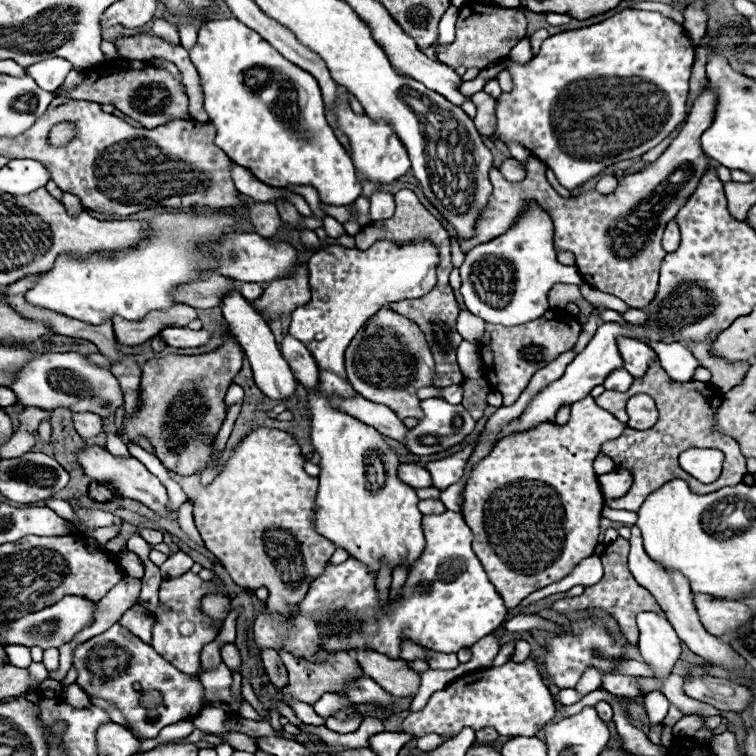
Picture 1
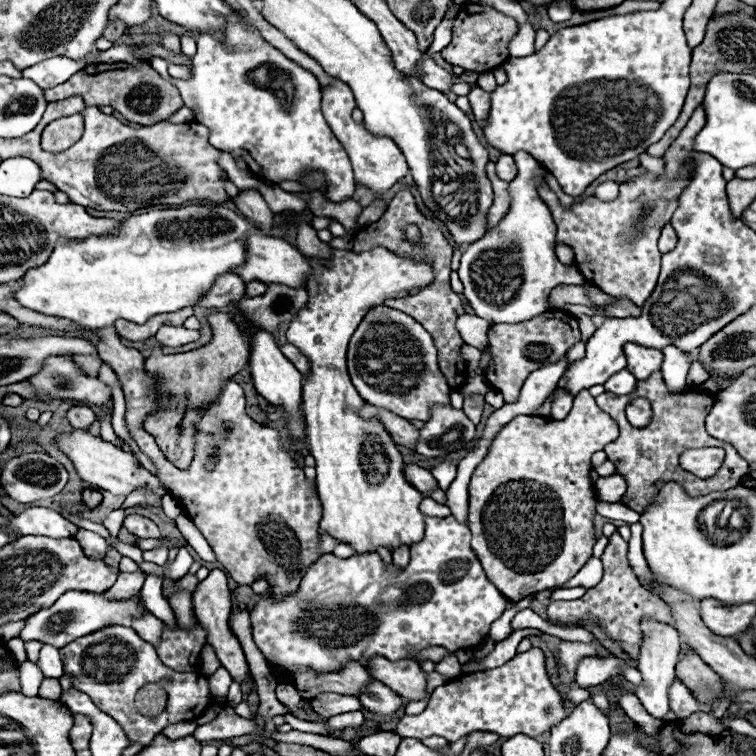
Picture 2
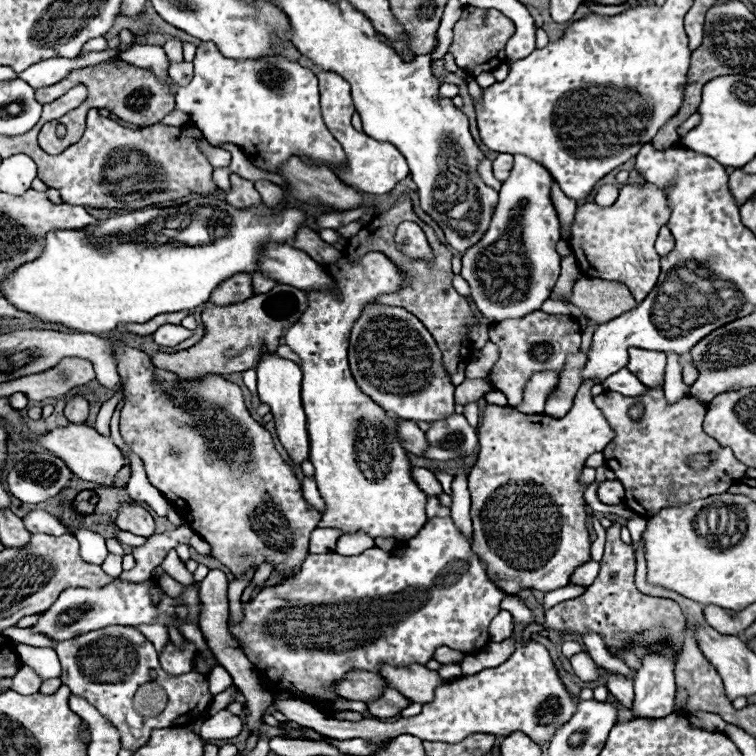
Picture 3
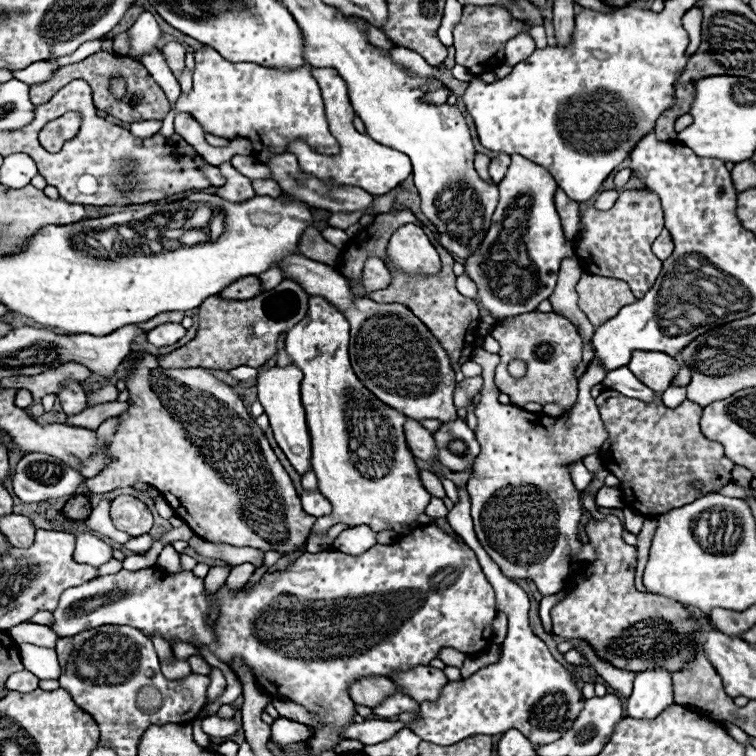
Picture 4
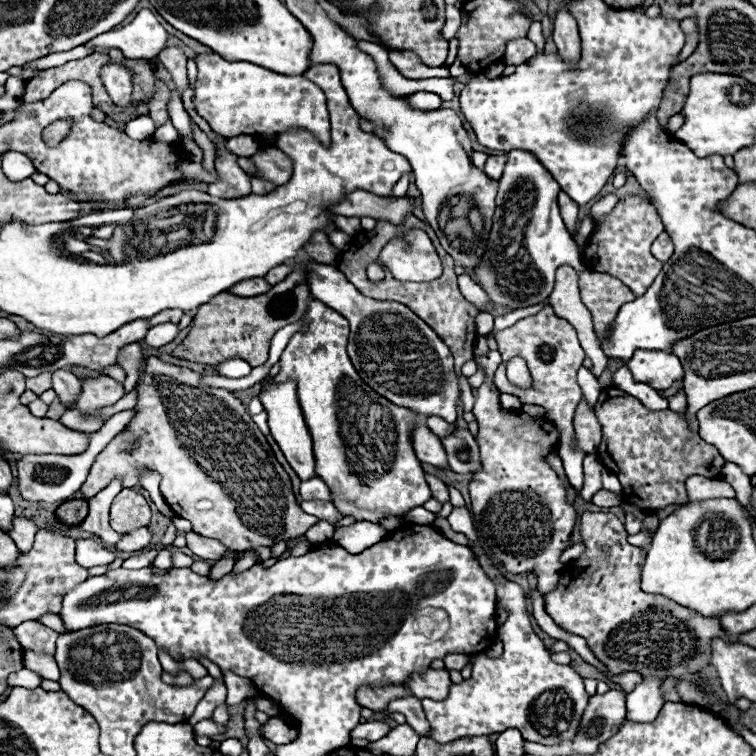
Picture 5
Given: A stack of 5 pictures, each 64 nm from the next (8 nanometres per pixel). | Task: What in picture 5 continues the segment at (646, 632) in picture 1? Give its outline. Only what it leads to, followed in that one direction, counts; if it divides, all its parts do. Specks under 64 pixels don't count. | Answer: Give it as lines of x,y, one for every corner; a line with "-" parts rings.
644,678
642,684
638,684
628,696
626,696
626,706
628,706
628,716
626,720
636,722
636,724
648,724
654,722
662,704
666,702
660,692
662,680
654,678

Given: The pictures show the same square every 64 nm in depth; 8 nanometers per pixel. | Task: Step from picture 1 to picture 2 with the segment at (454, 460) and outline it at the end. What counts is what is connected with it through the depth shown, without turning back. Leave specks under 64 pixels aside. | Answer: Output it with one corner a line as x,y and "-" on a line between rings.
442,462
442,464
438,464
438,466
432,468
432,474
434,474
434,478
438,480
438,486
440,486
442,490
446,490
446,488
452,484
454,476
456,476
456,464

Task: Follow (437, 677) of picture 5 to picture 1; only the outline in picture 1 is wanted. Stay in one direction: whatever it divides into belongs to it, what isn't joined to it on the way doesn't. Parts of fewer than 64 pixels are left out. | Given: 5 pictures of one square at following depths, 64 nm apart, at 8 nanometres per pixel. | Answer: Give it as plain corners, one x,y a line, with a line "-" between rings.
352,652
366,676
376,680
396,698
416,696
420,688
420,672
414,672
406,660
390,660
378,652

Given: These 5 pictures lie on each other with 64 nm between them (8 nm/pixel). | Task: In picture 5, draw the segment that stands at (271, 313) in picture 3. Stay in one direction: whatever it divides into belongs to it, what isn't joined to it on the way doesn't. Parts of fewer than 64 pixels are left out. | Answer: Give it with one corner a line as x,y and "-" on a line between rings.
310,258
298,260
294,272
280,284
272,286
266,294
246,300
232,292
222,292
222,296
214,298
210,304
202,304
192,320
188,336
182,340
182,344
176,346
172,354
208,366
216,366
226,358
242,358
252,366
262,366
268,360
270,340
274,332
290,322
296,322
308,308
306,300
310,296
310,286
306,276
308,276
308,266
312,262
314,260

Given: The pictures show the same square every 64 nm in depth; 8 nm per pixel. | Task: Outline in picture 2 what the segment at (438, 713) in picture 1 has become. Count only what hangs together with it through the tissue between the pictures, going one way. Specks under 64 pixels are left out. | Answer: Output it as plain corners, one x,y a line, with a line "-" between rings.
532,646
528,652
516,654
504,666
464,674
444,686
434,688
426,710
416,716
404,716
392,732
402,738
410,736
418,740
440,736
448,742
456,742
470,732
496,732
498,736
506,738
526,734
530,738
538,738
550,732
552,726
558,726
566,716
568,702
546,672
544,652

